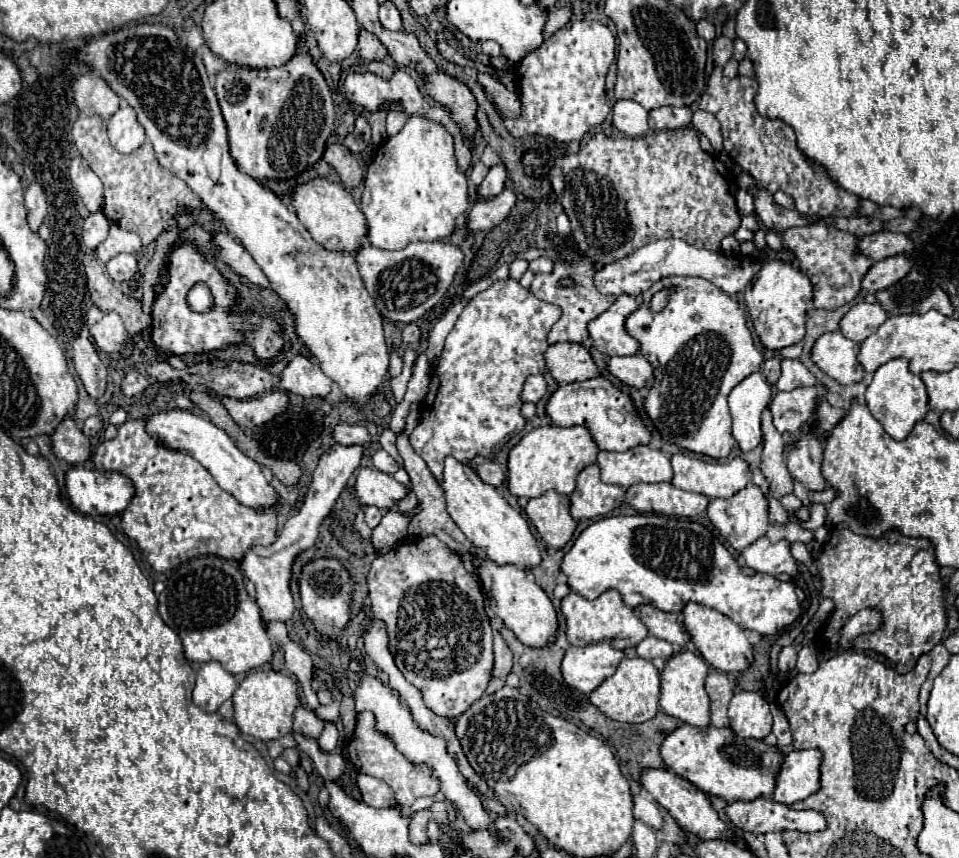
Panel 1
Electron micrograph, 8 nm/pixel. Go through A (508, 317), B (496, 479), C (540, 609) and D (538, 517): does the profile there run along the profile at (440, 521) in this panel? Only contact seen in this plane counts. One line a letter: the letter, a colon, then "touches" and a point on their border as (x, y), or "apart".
A: touches (417, 453)
B: apart
C: touches (478, 568)
D: apart

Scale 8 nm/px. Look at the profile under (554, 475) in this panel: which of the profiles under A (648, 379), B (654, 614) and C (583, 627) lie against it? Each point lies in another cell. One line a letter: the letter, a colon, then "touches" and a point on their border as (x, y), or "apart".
A: apart
B: apart
C: apart

